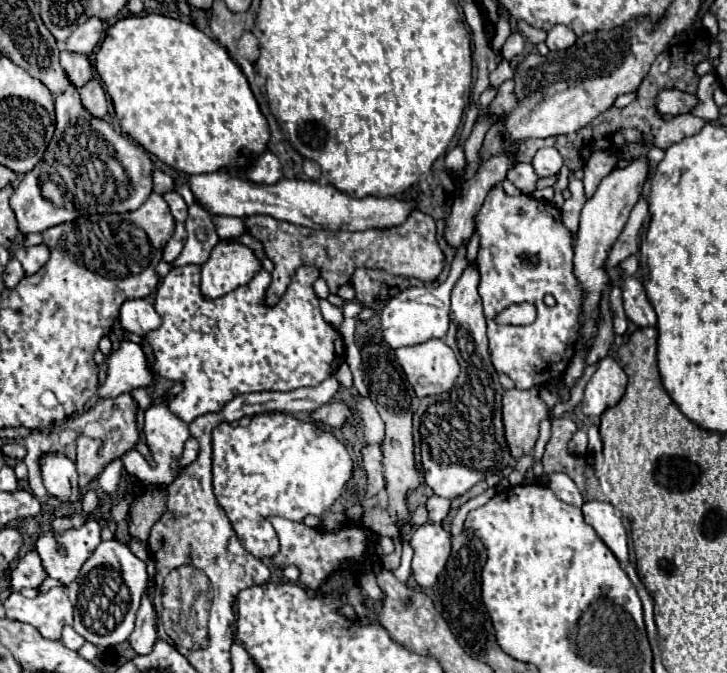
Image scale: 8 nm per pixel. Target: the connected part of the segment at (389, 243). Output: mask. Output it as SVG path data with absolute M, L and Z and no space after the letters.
M413 210L401 226L383 228L383 230L365 230L365 232L319 230L319 238L317 238L317 232L311 228L295 226L291 222L281 222L267 214L249 216L245 218L245 224L249 228L249 234L253 234L263 242L267 256L275 264L273 282L271 282L271 288L267 290L267 304L275 304L275 300L283 296L283 292L287 290L289 278L303 264L315 264L321 276L327 280L329 290L333 294L337 294L339 286L349 282L349 266L351 266L351 272L359 264L359 268L369 266L375 270L385 270L395 276L417 278L423 282L433 282L445 266L445 254L437 244L435 220L427 214L421 214L419 210Z

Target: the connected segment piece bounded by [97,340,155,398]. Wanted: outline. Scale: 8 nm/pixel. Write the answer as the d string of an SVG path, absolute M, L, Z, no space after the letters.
M123 340L121 348L109 356L109 372L105 384L99 388L97 396L117 398L123 392L131 392L135 388L151 388L155 386L153 370L147 366L145 352L141 344L131 340Z

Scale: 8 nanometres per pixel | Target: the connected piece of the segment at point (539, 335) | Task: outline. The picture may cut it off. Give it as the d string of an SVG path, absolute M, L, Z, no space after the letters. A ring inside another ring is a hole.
M495 186L477 214L477 232L481 236L477 254L477 266L481 272L479 294L487 316L491 362L497 374L509 376L515 382L515 388L523 390L561 378L575 354L581 308L581 288L575 280L571 262L575 236L561 222L561 210L527 194L507 196L503 188ZM517 210L523 210L523 214L517 214ZM545 294L555 296L555 308L543 304ZM521 302L535 304L537 320L533 324L501 326L495 322L495 314Z

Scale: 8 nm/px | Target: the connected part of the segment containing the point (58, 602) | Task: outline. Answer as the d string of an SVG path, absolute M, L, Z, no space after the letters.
M65 586L51 588L37 598L25 598L13 590L3 606L7 618L33 624L47 640L59 640L63 626L73 624L73 604L67 598Z

